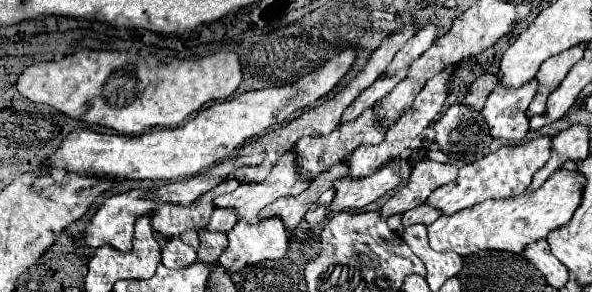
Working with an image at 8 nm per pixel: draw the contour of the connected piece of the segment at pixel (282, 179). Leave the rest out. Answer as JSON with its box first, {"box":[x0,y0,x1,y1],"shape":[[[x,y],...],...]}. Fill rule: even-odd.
{"box":[214,150,312,222],"shape":[[[288,150],[286,154],[280,156],[278,164],[272,168],[270,176],[268,176],[264,182],[244,182],[244,184],[240,184],[238,190],[234,190],[234,192],[230,192],[230,194],[218,196],[218,200],[216,200],[214,204],[216,204],[218,208],[220,208],[220,206],[238,208],[240,218],[246,218],[246,220],[254,222],[254,220],[258,220],[260,210],[262,210],[266,204],[274,202],[274,200],[280,198],[280,196],[294,196],[294,194],[300,194],[300,192],[304,192],[304,190],[310,186],[312,178],[308,180],[308,176],[302,174],[298,168],[300,168],[300,166],[298,166],[298,154],[294,154],[292,150]]]}

